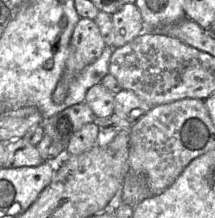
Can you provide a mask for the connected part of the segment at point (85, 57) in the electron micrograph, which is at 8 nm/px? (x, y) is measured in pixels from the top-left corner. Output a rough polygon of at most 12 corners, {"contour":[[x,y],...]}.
{"contour":[[80,18],[53,93],[62,103],[72,81],[106,44],[94,20]]}

